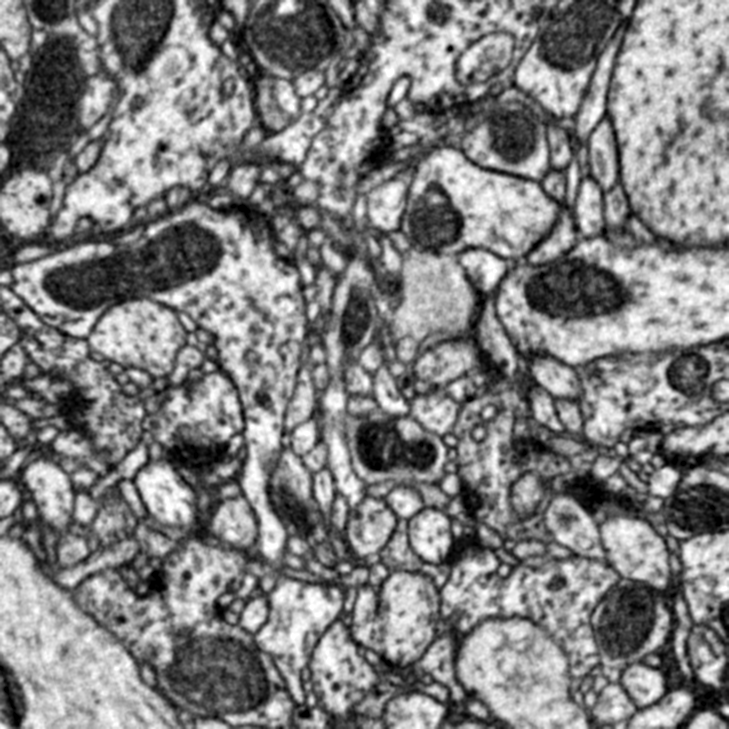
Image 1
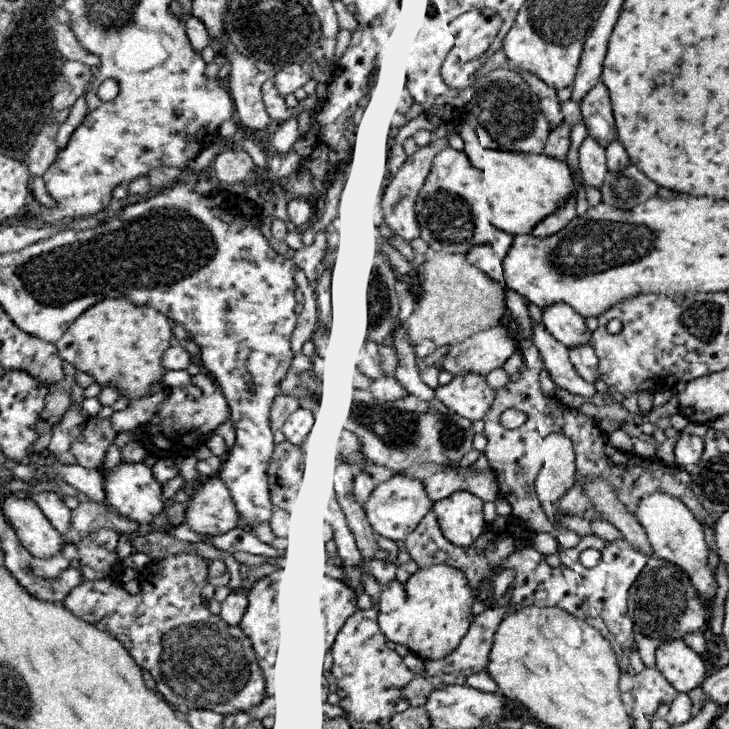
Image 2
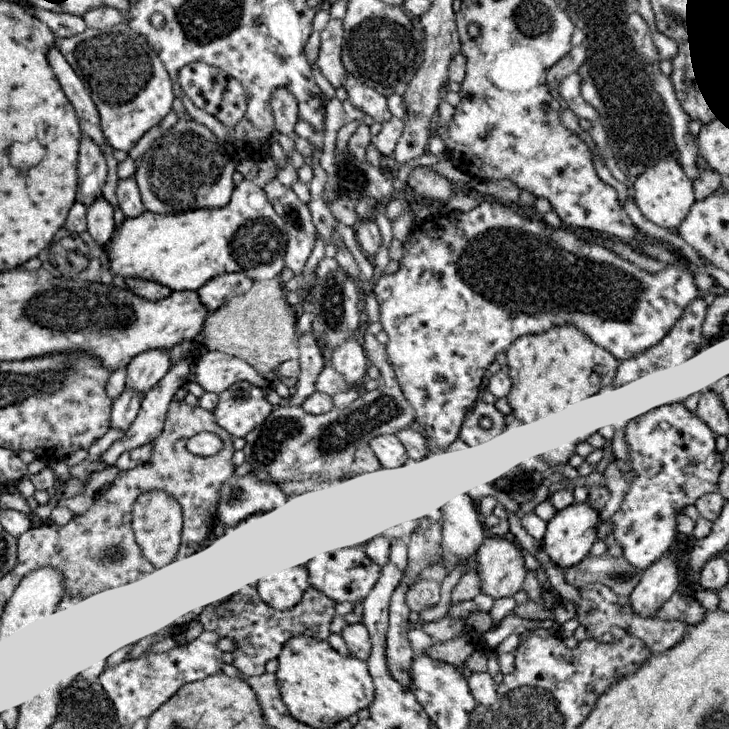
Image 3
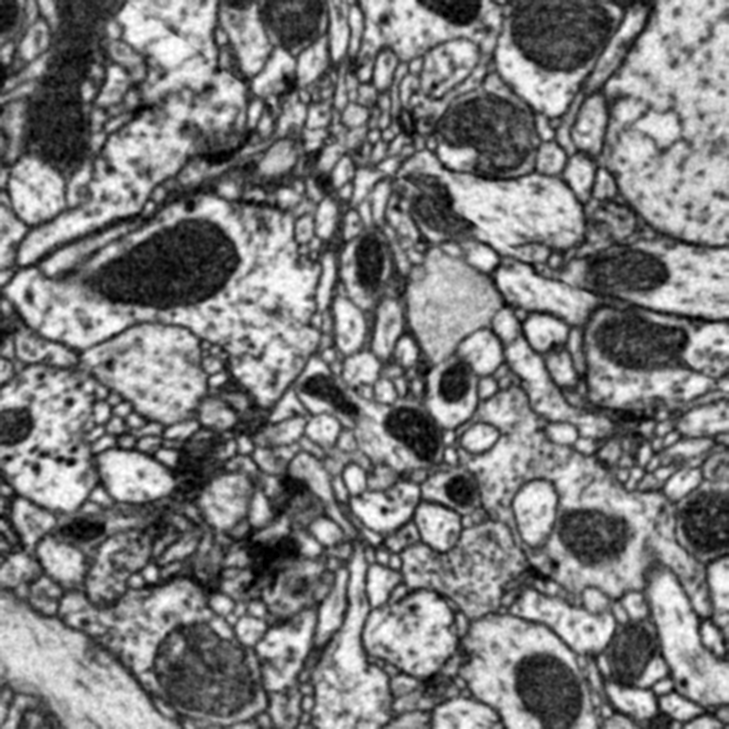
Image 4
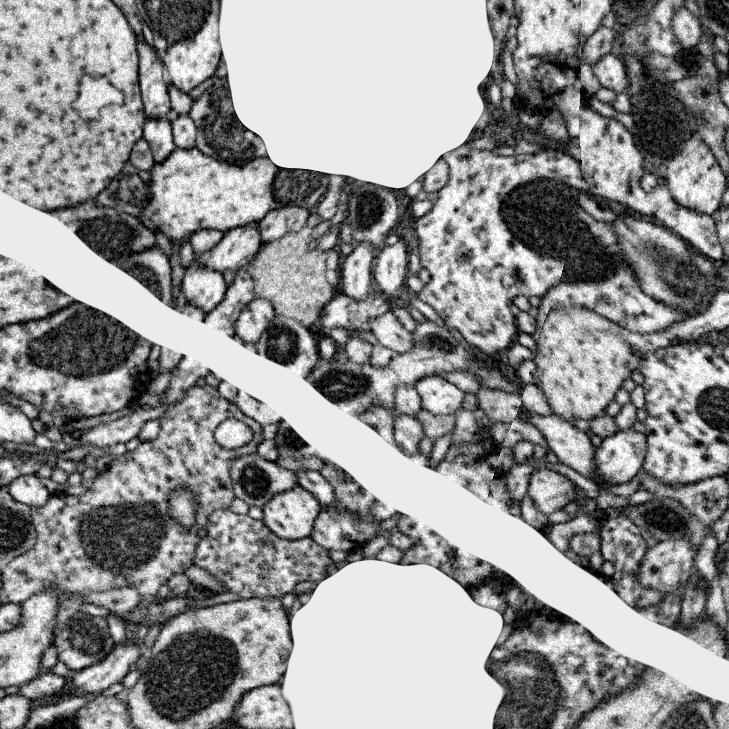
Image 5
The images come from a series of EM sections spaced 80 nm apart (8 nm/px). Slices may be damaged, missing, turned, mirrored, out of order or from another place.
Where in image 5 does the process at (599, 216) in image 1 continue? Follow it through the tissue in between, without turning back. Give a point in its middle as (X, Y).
(159, 133)

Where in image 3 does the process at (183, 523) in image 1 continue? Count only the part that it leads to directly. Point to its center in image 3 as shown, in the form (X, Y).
(569, 536)

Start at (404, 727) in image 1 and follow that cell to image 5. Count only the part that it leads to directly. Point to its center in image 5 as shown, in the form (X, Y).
(273, 709)

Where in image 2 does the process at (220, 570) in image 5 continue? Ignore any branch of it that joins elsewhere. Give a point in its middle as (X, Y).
(427, 545)

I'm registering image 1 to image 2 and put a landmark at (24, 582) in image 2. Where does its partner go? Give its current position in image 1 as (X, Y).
(34, 568)

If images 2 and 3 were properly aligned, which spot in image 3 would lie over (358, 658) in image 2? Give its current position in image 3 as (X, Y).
(399, 727)

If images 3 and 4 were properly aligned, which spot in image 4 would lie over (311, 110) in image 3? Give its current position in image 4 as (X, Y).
(358, 81)

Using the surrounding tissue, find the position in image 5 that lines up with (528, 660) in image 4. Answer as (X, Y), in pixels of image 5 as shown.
(213, 645)

